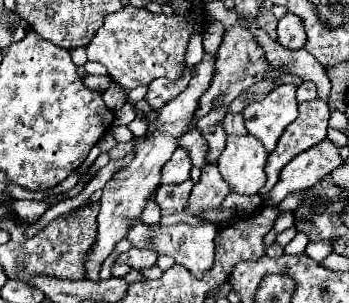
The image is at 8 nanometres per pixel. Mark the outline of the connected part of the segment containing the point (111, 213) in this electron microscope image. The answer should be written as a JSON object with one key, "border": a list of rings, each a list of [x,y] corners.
{"border":[[[205,53],[201,63],[195,65],[195,73],[193,73],[189,87],[179,97],[175,97],[173,101],[169,101],[165,107],[161,107],[157,111],[155,121],[149,123],[145,139],[135,145],[133,161],[127,167],[119,169],[113,175],[113,179],[105,185],[101,201],[99,201],[101,211],[97,215],[97,237],[95,237],[91,251],[85,257],[85,279],[99,281],[99,271],[101,271],[103,261],[113,253],[115,245],[127,237],[131,221],[141,219],[141,213],[147,207],[147,201],[151,201],[153,193],[157,191],[157,187],[161,183],[163,163],[167,163],[171,159],[173,151],[179,147],[179,139],[191,129],[191,121],[195,117],[199,97],[207,91],[209,83],[213,81],[213,71],[215,71],[215,55]]]}

